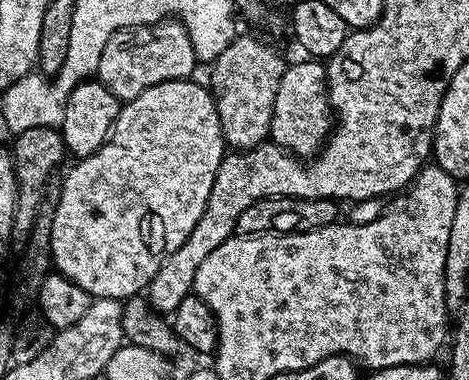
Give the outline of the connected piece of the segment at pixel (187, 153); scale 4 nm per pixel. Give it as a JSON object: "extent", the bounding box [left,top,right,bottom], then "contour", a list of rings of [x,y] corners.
{"extent":[52,79,226,302],"contour":[[[185,79],[183,81],[163,81],[154,87],[146,87],[142,95],[127,102],[116,116],[116,122],[112,124],[112,134],[108,142],[94,155],[79,158],[76,166],[65,175],[64,181],[59,182],[60,198],[54,211],[54,223],[52,224],[52,263],[55,272],[60,273],[66,279],[78,283],[93,299],[109,297],[115,301],[123,302],[125,298],[136,294],[143,294],[148,284],[154,279],[158,267],[162,267],[164,260],[194,231],[194,223],[202,219],[202,211],[206,211],[206,199],[210,199],[210,187],[214,187],[214,175],[218,175],[218,167],[226,155],[226,142],[222,135],[222,127],[218,123],[218,111],[216,100],[212,98],[211,92],[204,89],[196,82],[196,79]]]}

